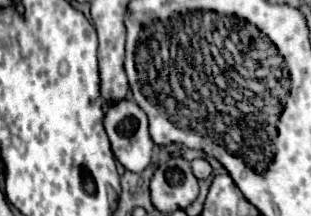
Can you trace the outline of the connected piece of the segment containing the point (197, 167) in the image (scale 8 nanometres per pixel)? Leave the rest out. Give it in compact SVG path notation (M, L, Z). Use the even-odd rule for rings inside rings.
M194 159L192 169L194 169L194 175L198 179L206 179L212 173L212 167L210 167L210 163L206 159Z

